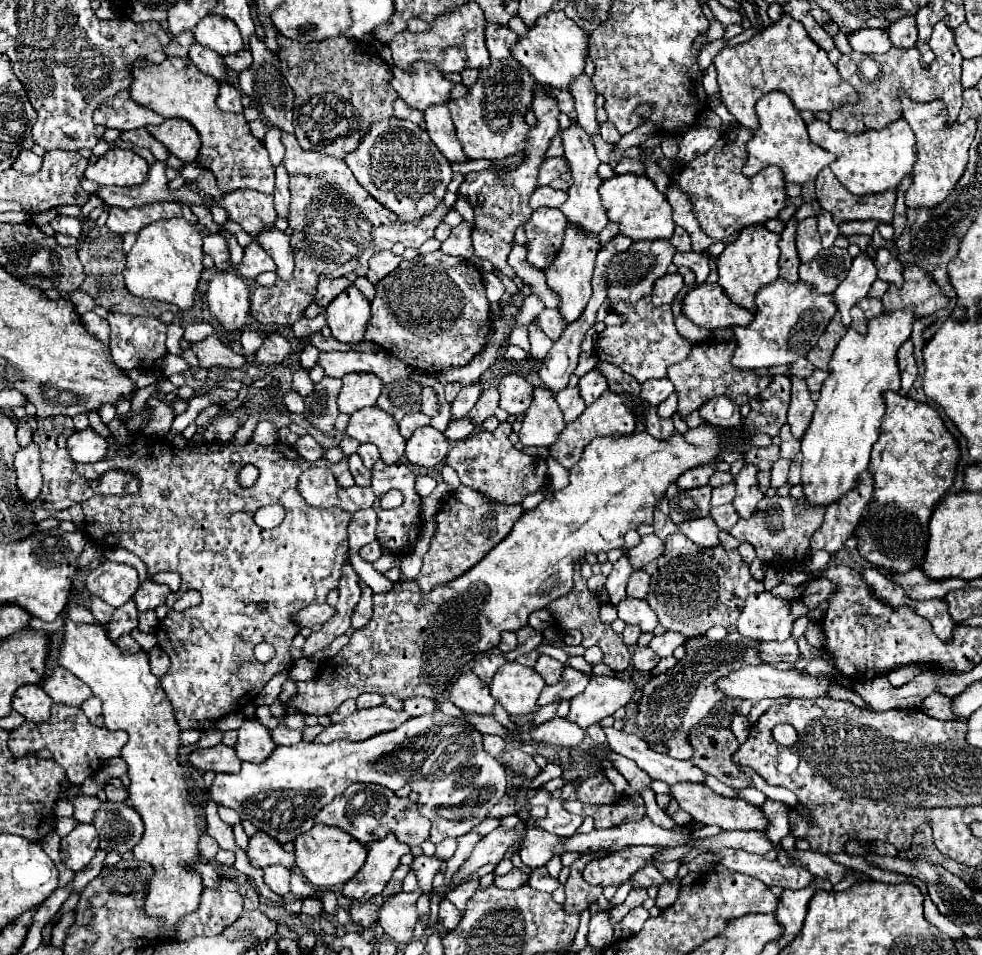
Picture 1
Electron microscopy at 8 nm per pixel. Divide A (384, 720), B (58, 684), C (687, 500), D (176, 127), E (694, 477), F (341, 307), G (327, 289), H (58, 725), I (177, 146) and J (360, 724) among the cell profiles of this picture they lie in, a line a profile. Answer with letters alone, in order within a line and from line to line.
A J
B
C
D I
E
F
G
H

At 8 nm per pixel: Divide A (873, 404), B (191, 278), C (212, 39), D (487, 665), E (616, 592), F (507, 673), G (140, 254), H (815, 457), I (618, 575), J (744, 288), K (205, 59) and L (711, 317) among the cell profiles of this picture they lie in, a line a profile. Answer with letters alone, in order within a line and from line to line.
A H
B G
C
D
E I
F
J
K
L

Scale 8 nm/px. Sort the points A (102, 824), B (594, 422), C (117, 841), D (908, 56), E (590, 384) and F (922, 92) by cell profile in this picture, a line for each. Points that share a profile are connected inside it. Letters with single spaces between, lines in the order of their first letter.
A C
B
D F
E

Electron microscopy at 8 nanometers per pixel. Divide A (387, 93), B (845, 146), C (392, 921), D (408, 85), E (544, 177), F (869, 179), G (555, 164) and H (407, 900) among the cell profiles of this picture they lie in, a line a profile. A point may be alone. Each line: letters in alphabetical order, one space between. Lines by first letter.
A
B F
C H
D
E G

